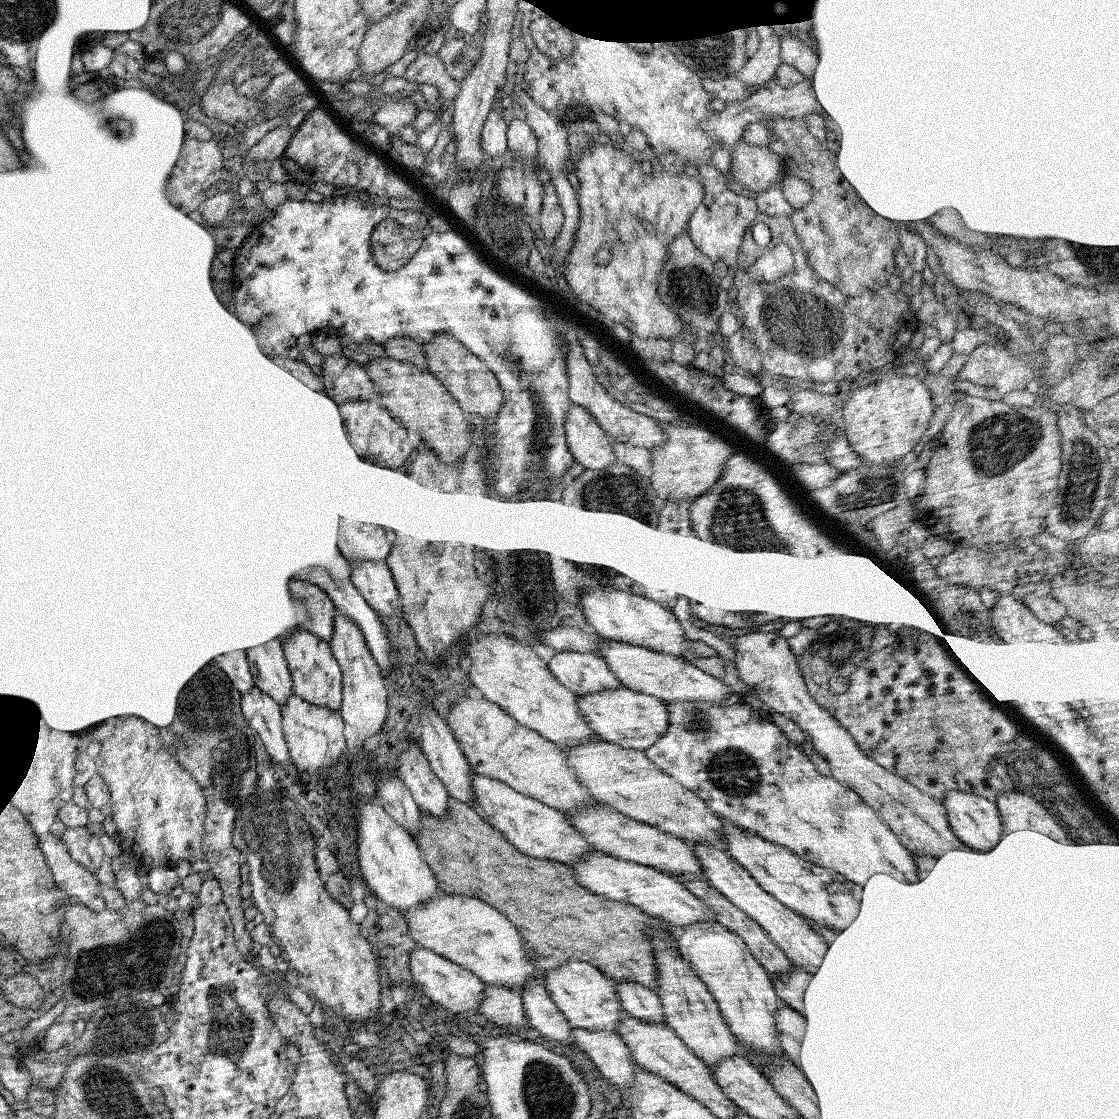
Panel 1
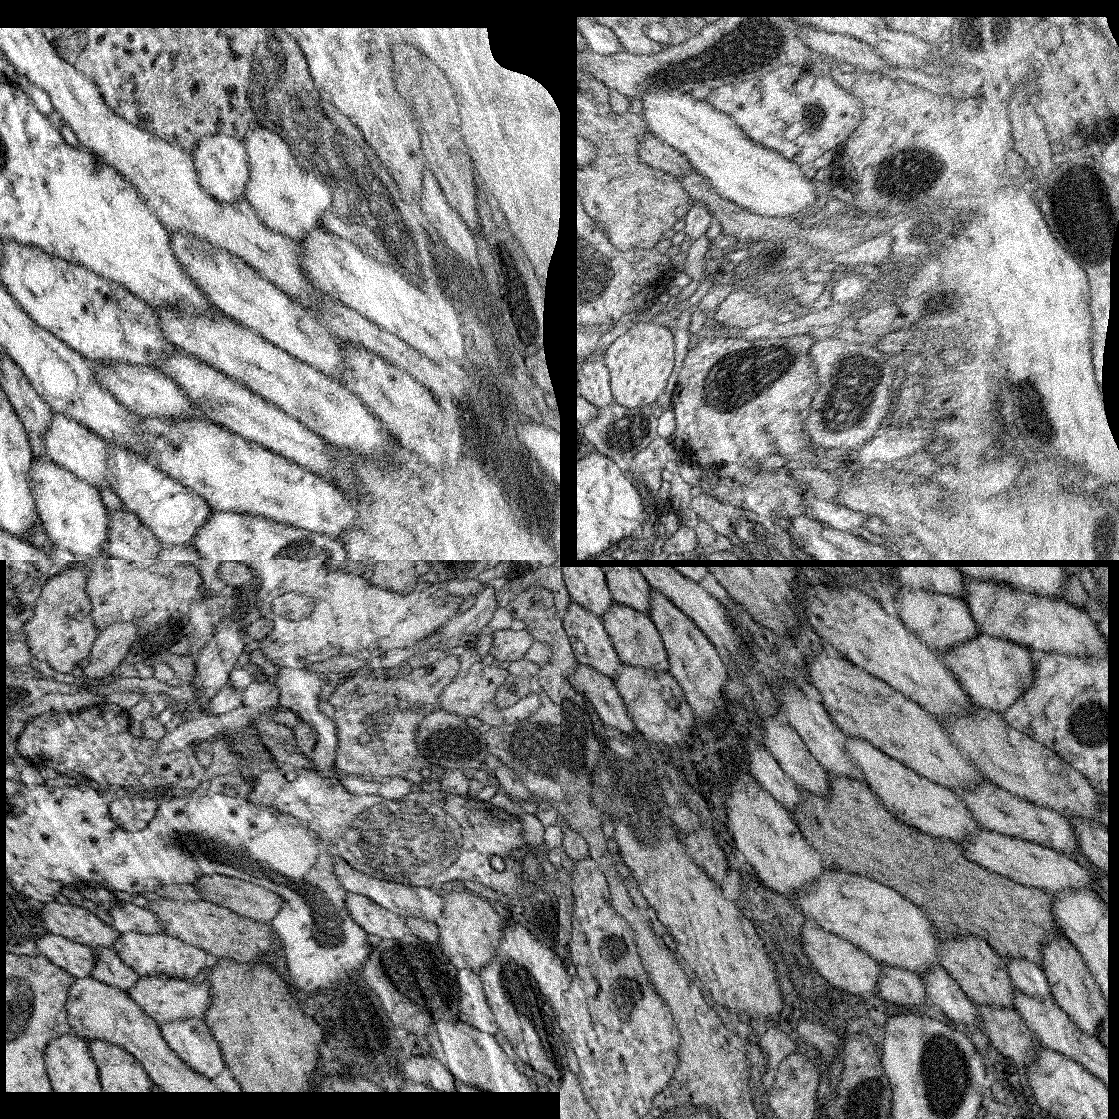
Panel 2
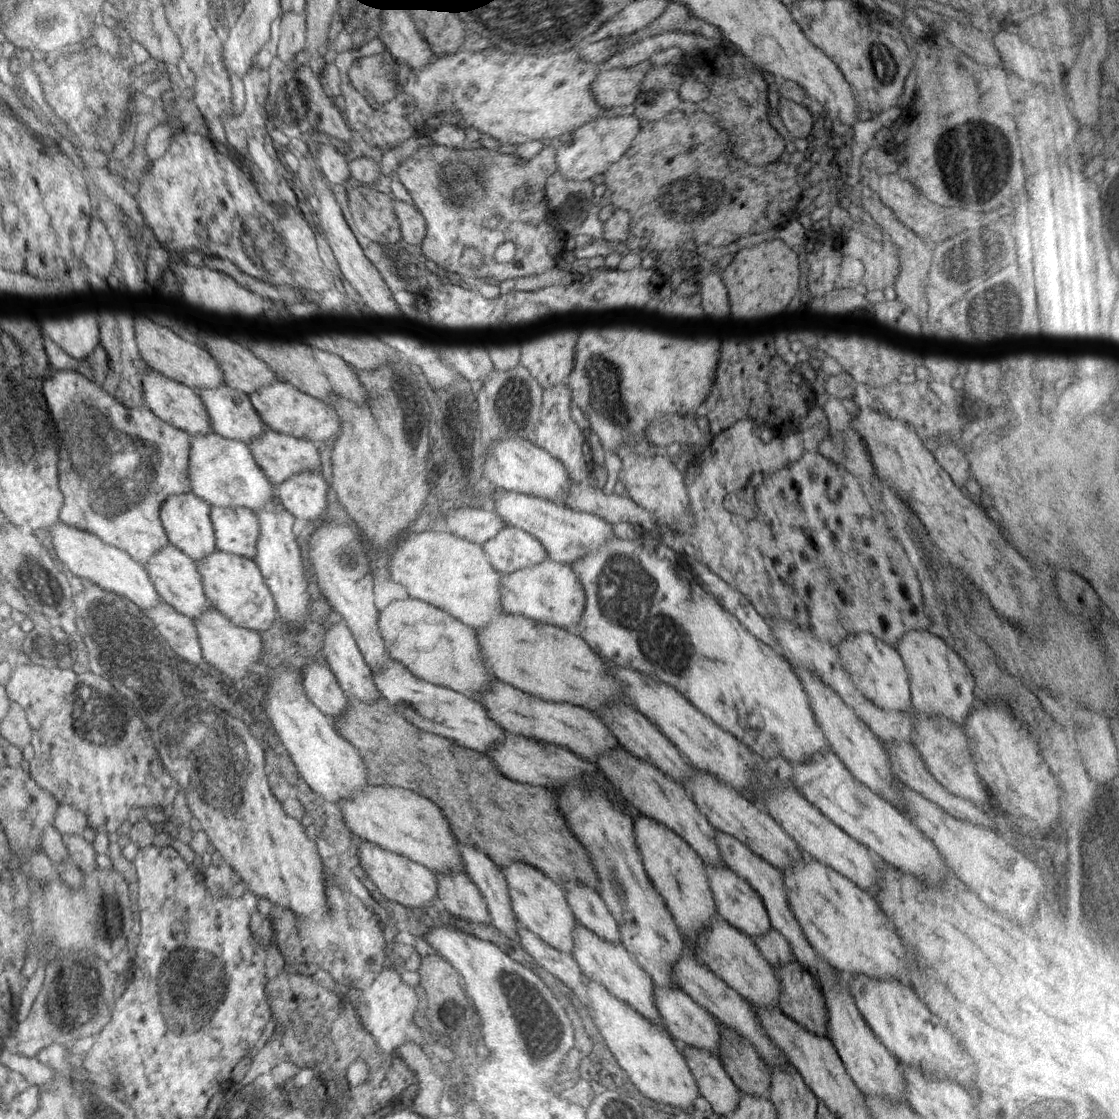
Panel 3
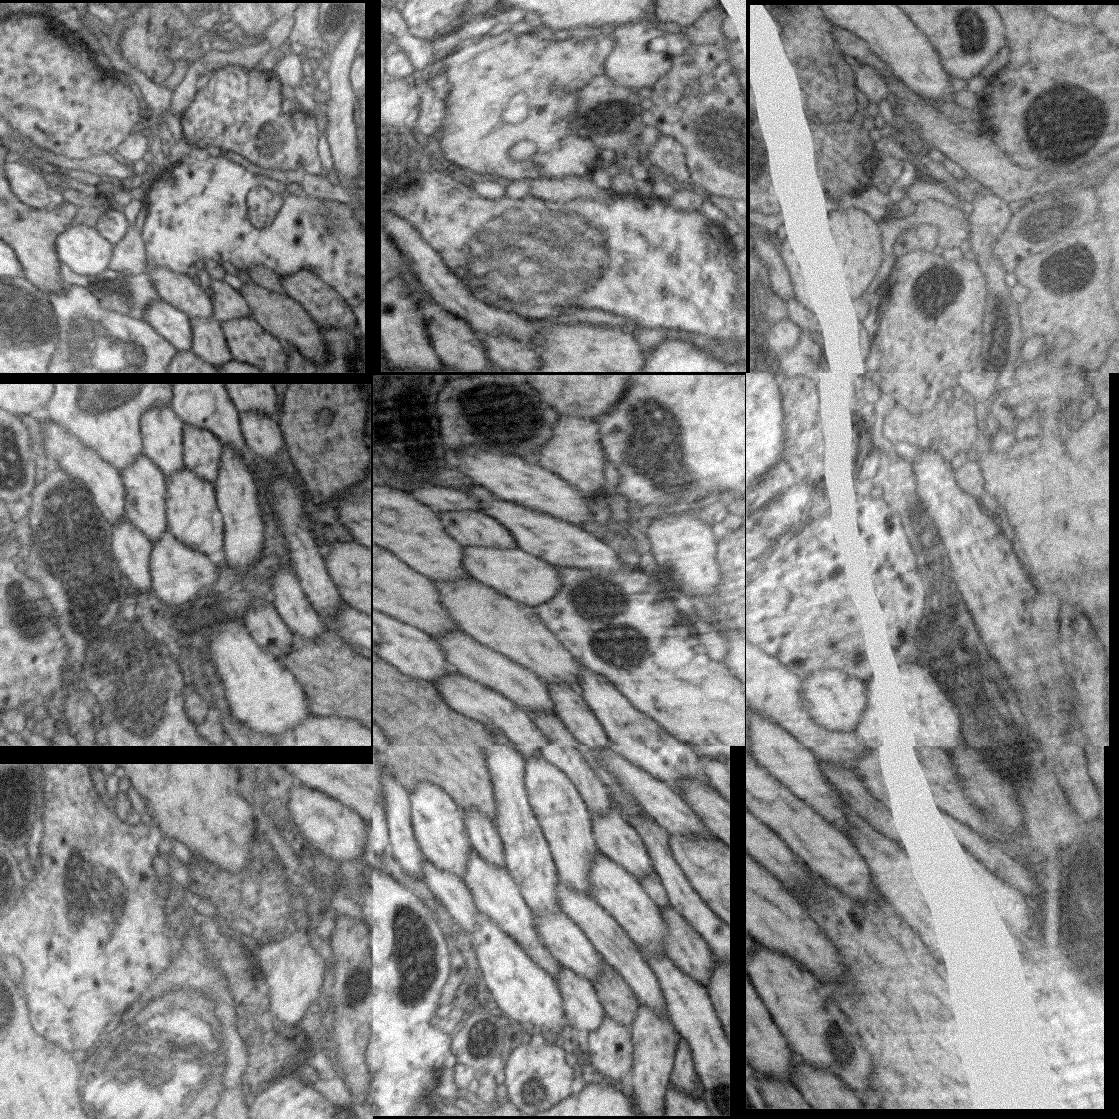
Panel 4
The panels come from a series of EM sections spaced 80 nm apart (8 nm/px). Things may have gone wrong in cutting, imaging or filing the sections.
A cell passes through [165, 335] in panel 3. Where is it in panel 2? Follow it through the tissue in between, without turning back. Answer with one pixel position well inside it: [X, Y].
[75, 922]

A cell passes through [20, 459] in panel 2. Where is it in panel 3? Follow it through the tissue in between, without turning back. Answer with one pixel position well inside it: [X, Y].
[682, 879]

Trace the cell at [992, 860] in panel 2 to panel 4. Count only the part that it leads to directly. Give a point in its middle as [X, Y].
[464, 695]

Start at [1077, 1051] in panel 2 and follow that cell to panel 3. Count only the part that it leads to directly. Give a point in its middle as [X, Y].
[615, 968]

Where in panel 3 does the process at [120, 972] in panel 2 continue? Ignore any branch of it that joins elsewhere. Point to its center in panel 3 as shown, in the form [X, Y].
[233, 415]

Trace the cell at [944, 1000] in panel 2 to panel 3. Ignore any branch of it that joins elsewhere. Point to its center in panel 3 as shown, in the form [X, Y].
[488, 876]

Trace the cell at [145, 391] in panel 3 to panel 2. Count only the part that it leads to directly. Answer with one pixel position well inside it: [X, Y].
[76, 958]

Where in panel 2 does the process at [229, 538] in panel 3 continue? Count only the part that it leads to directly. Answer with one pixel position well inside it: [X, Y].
[125, 1083]

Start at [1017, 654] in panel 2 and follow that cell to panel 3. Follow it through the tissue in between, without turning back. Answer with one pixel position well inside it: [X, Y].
[545, 591]

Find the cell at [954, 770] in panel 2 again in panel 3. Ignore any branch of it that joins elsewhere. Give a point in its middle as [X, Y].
[434, 645]

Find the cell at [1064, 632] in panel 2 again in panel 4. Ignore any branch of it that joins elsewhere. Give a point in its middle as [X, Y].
[563, 545]

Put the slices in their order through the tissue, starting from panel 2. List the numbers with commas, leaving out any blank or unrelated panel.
2, 1, 4, 3

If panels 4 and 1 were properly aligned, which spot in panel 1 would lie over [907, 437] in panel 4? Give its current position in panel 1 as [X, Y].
[972, 576]

